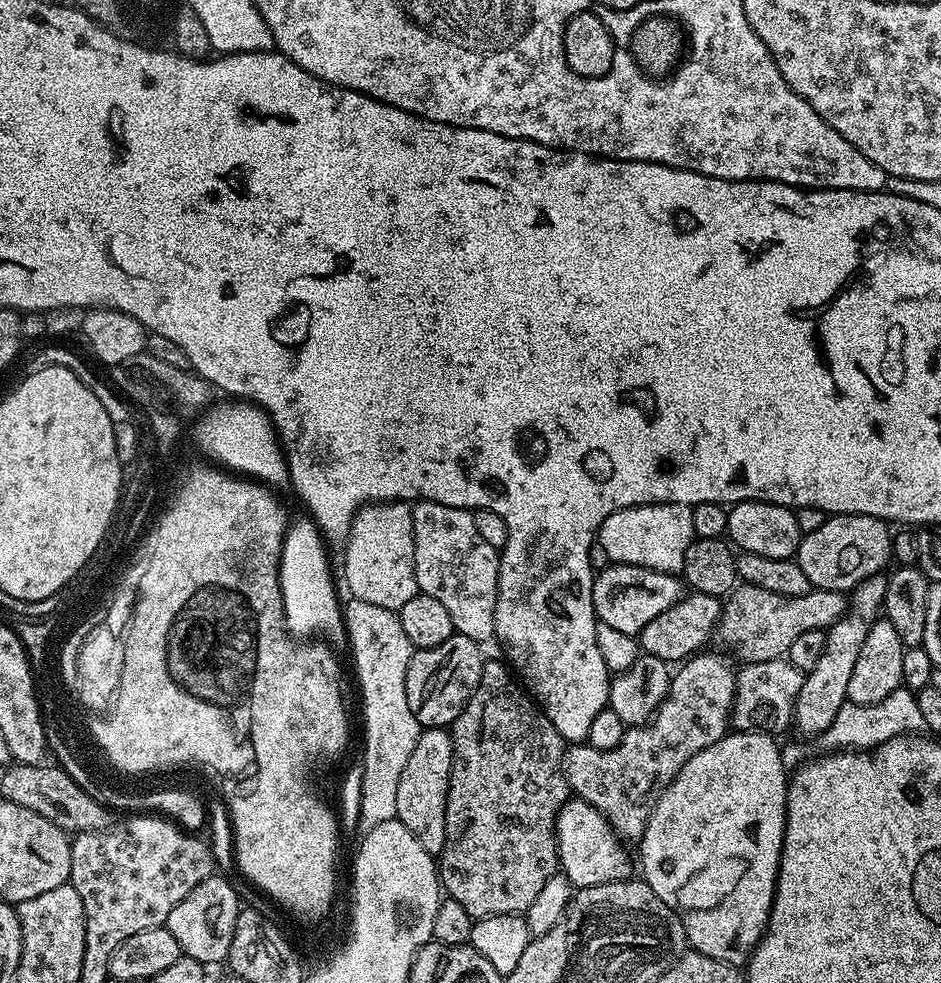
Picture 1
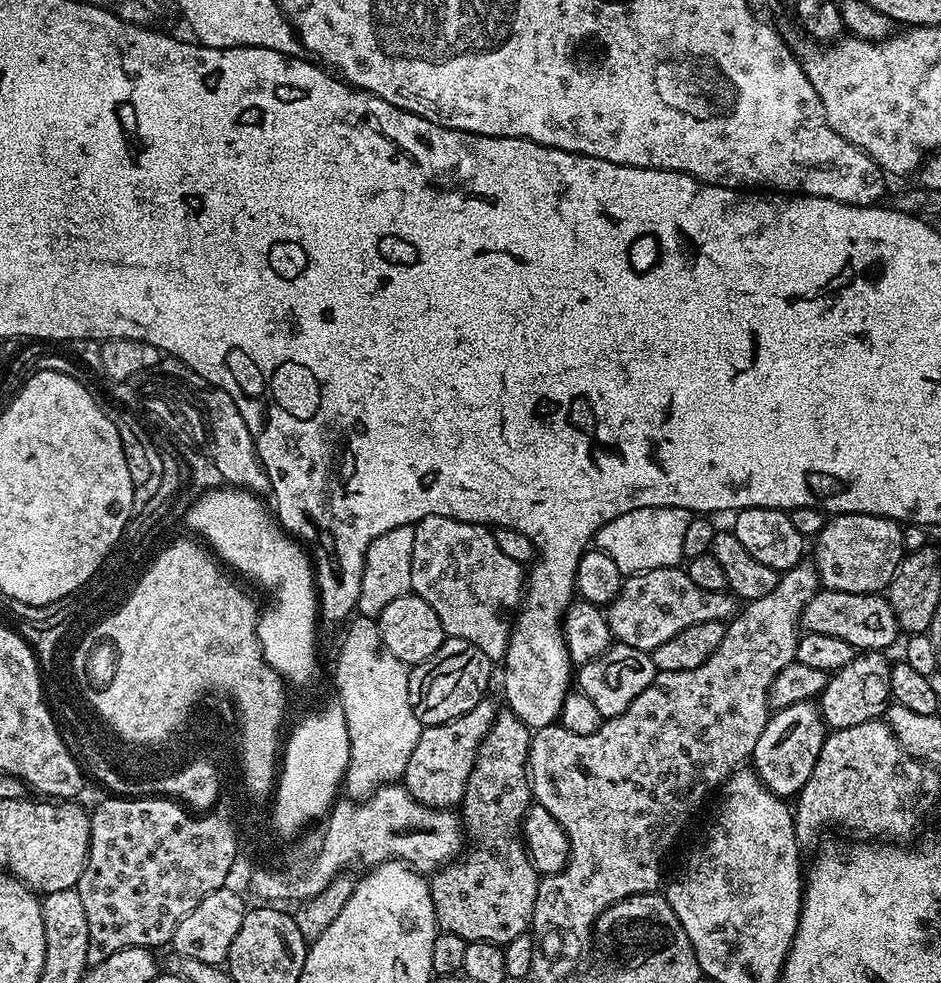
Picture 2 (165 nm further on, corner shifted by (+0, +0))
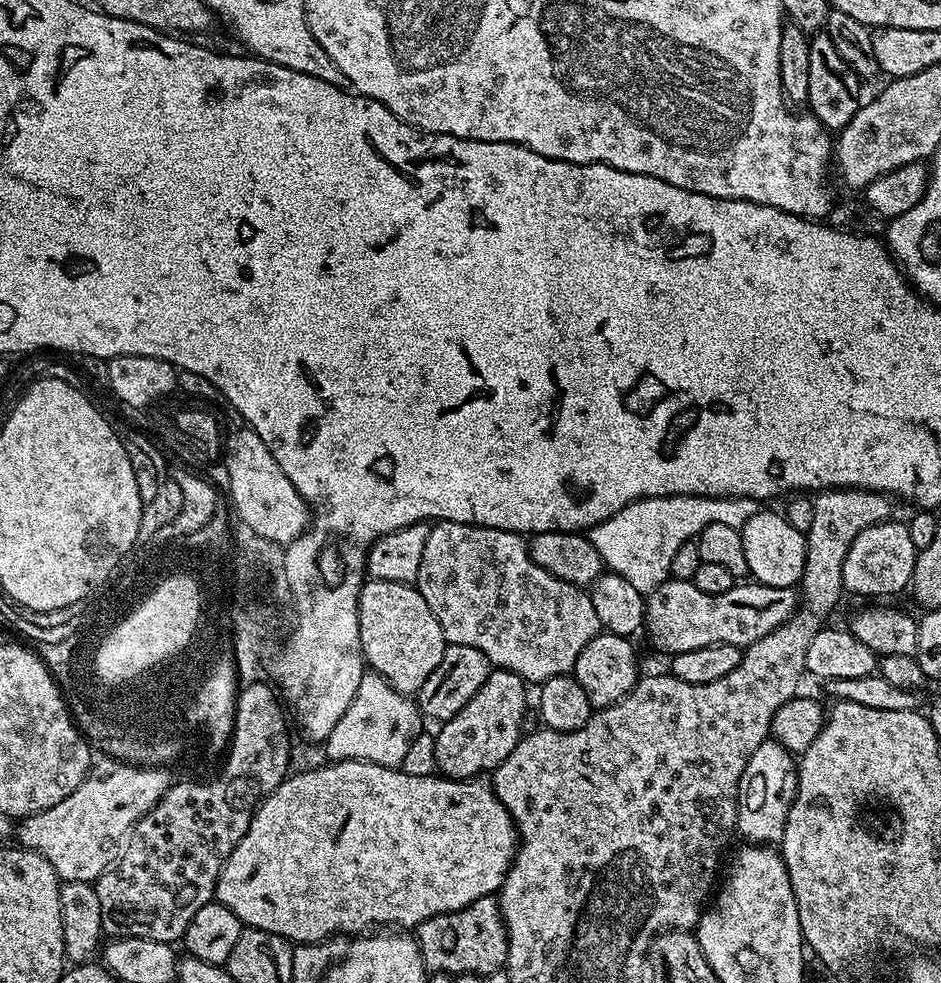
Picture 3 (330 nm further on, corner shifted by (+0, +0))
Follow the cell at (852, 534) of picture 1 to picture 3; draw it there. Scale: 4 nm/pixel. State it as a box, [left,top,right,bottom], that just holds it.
[842,518,917,596]

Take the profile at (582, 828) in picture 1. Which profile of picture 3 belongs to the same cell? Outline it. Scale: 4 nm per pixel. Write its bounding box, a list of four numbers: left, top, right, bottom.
[215,760,518,945]

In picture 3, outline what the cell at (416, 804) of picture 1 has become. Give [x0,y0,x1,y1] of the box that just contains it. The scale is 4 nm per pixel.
[432,668,526,780]

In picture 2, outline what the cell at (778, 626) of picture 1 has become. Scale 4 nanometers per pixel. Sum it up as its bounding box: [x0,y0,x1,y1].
[800,588,901,652]

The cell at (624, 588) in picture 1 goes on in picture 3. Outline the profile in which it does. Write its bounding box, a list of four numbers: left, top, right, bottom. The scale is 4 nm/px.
[644,579,798,654]

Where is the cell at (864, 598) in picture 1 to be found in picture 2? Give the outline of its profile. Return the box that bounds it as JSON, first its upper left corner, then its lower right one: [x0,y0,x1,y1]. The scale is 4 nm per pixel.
[750,701,826,798]

